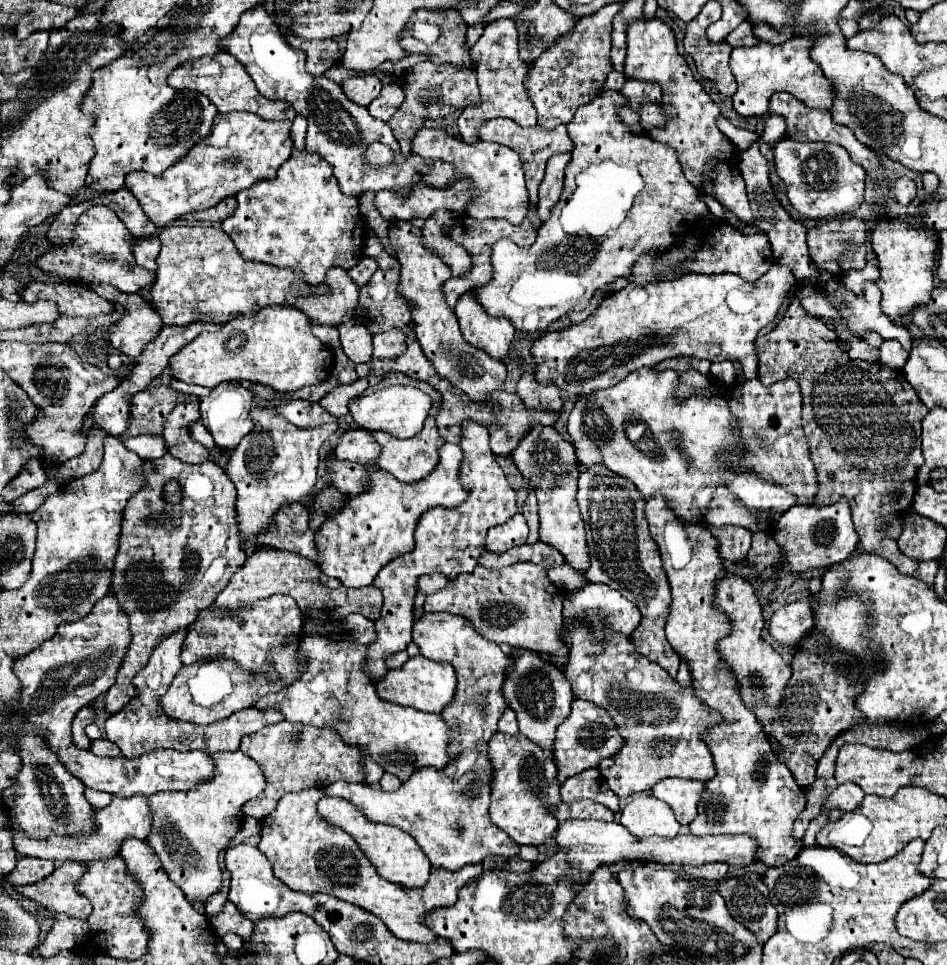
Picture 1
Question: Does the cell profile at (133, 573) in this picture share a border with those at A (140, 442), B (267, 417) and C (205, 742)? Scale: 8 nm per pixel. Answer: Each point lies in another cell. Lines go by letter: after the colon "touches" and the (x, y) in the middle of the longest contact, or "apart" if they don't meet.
A: touches (156, 458)
B: touches (235, 509)
C: touches (142, 667)

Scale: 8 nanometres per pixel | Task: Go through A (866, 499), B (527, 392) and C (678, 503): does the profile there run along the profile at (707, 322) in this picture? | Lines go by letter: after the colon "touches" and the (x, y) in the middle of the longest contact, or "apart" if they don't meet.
A: touches (756, 356)
B: touches (545, 384)
C: touches (615, 383)

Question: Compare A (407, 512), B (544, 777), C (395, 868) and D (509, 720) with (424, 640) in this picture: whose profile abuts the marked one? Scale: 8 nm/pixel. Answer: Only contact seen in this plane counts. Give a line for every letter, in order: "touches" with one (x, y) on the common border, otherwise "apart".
A: apart
B: touches (490, 794)
C: touches (384, 823)
D: touches (500, 717)

